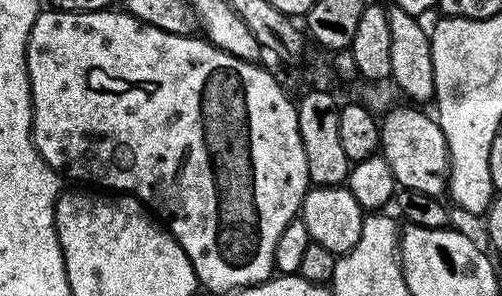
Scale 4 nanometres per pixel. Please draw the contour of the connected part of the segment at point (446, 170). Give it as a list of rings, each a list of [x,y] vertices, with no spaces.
[[[391,108],[382,115],[381,129],[379,132],[379,141],[381,143],[381,153],[383,159],[393,168],[393,176],[396,183],[403,190],[412,190],[413,192],[425,192],[425,196],[439,198],[446,195],[449,190],[449,175],[451,172],[451,157],[447,151],[447,141],[441,132],[438,121],[427,114],[422,114],[422,109],[411,108],[415,110],[395,110]]]

